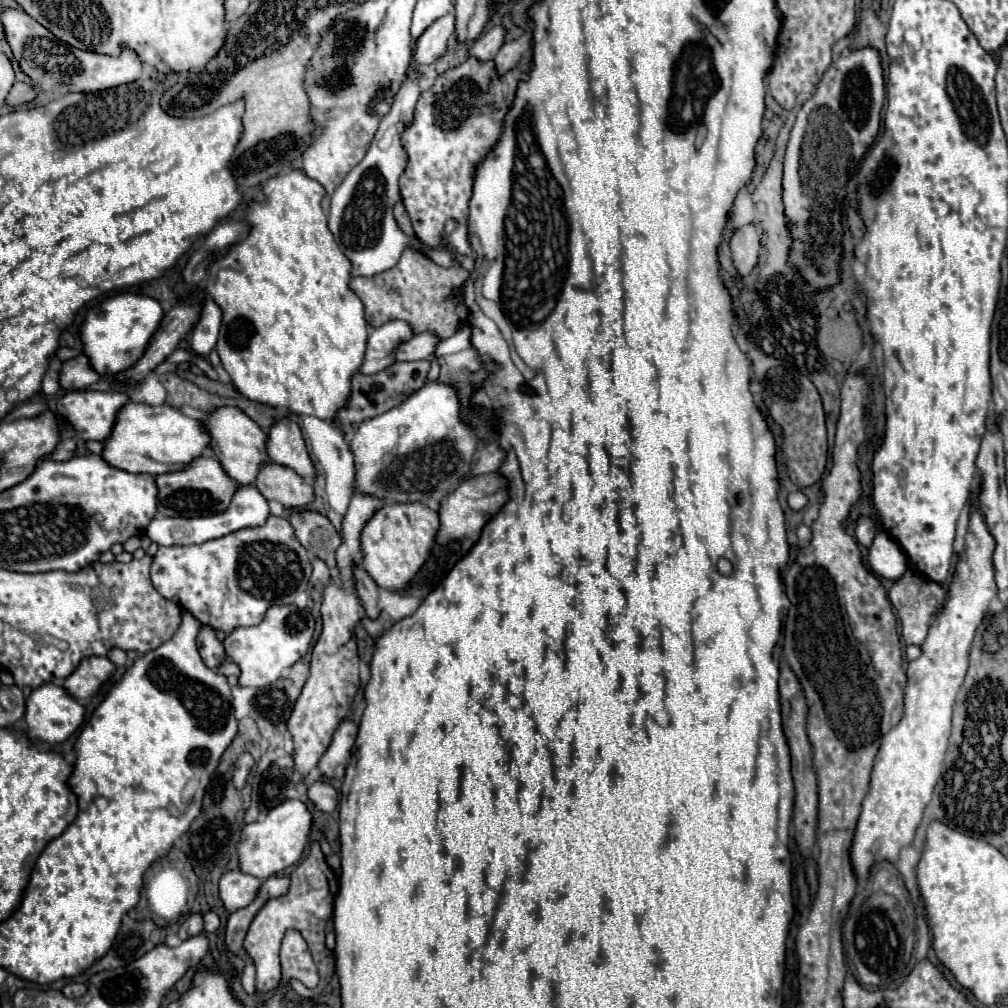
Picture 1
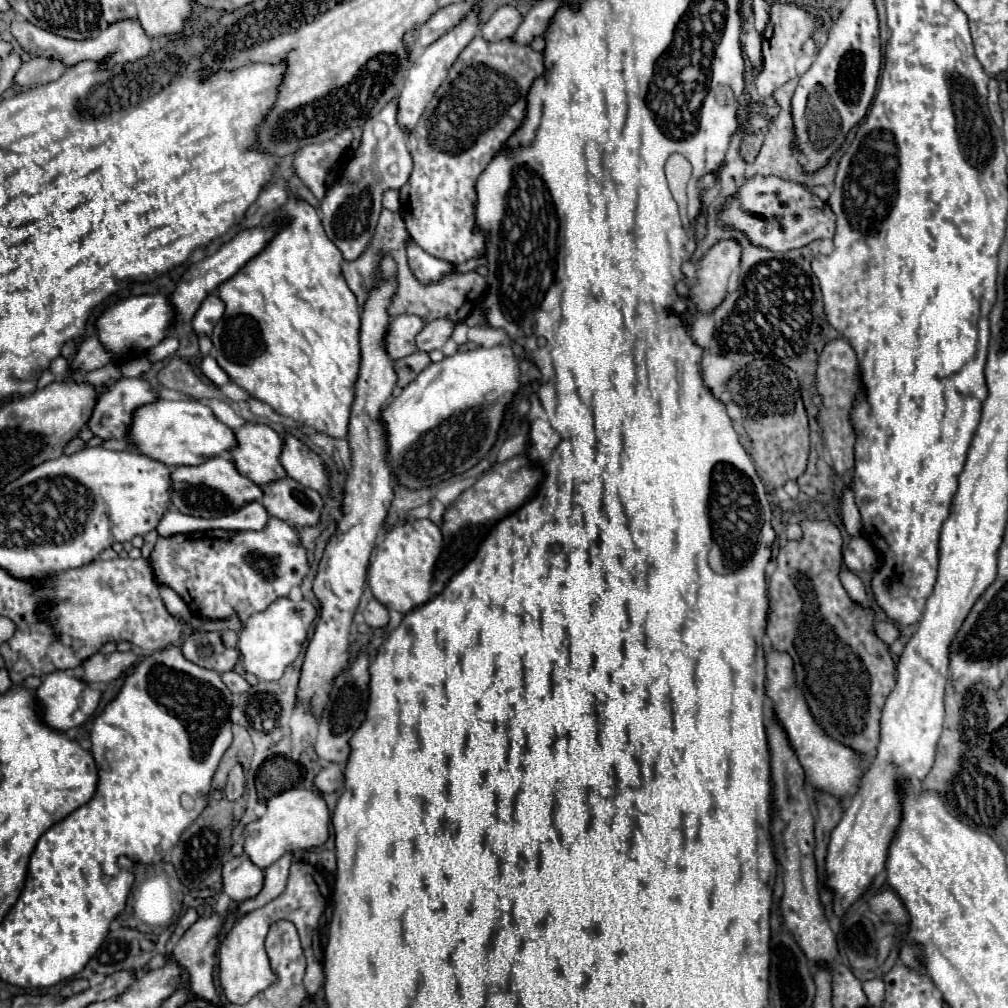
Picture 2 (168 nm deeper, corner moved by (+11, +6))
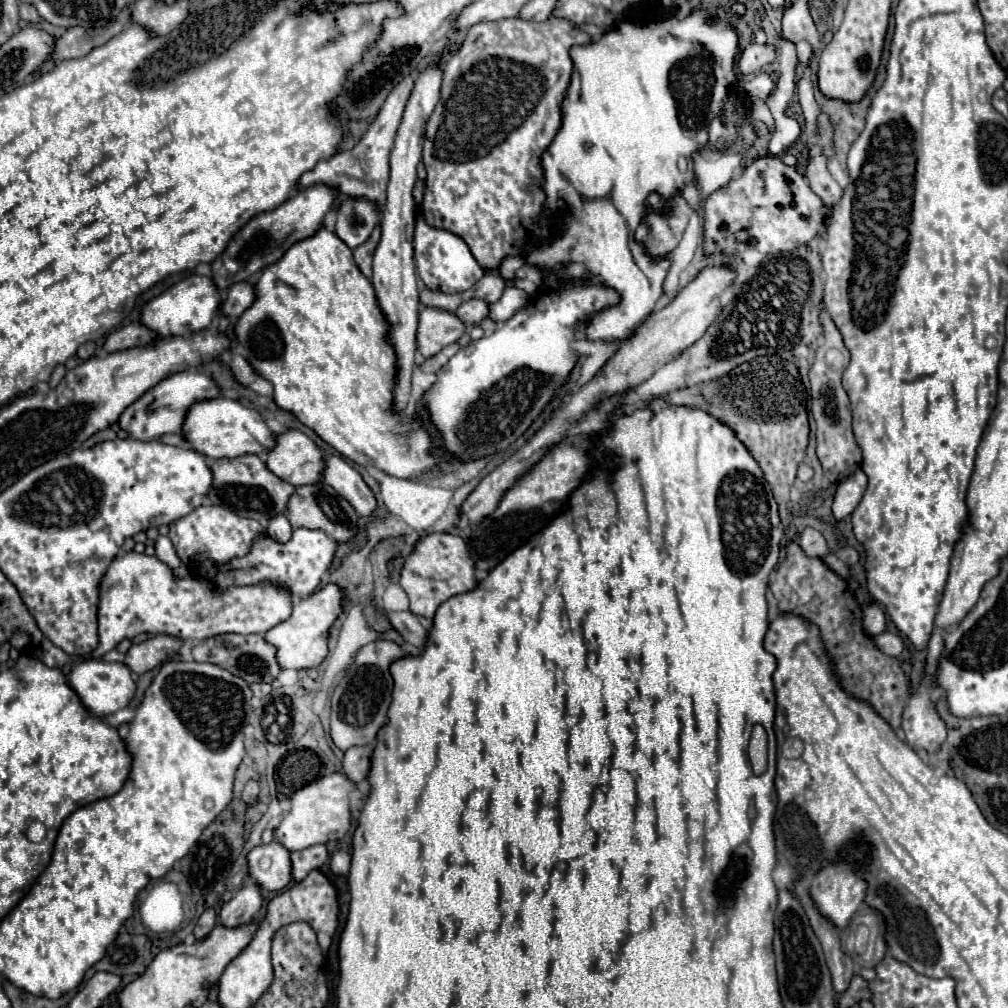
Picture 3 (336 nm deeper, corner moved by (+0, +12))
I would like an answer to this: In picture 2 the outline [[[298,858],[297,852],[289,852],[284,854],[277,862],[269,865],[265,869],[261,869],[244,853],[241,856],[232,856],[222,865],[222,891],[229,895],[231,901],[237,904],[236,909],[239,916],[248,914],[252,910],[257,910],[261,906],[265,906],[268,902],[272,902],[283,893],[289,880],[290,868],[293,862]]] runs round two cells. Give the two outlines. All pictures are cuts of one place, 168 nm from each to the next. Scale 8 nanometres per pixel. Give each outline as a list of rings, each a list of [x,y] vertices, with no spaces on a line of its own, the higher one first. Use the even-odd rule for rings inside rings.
[[[289,852],[265,868],[263,889],[256,898],[250,898],[250,900],[244,900],[243,903],[237,904],[236,907],[239,908],[239,911],[236,909],[237,914],[239,916],[248,914],[281,895],[289,880],[290,868],[297,858],[297,852]]]
[[[245,853],[229,858],[222,865],[222,870],[222,891],[235,904],[256,898],[263,889],[264,869],[253,864]]]

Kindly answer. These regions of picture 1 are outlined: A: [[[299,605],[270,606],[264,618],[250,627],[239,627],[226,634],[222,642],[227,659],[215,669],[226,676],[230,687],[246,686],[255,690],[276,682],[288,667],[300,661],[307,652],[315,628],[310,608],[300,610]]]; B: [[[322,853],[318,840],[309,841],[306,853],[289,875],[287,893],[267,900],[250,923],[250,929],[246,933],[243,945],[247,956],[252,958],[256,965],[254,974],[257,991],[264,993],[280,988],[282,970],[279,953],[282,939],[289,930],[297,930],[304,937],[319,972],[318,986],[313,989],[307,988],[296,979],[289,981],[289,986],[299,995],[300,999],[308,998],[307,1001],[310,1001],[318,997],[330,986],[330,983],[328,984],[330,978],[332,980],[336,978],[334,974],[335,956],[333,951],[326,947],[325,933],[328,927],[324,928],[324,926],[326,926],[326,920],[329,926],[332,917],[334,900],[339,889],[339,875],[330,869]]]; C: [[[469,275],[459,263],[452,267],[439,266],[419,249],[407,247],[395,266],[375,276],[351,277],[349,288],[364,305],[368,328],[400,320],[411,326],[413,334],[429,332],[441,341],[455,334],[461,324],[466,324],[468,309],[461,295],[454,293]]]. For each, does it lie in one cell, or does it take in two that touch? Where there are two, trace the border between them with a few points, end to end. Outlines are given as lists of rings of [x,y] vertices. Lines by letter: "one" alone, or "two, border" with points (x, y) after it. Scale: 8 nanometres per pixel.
A: two, border (227, 659), (231, 659), (238, 666), (237, 685)
B: one
C: one

